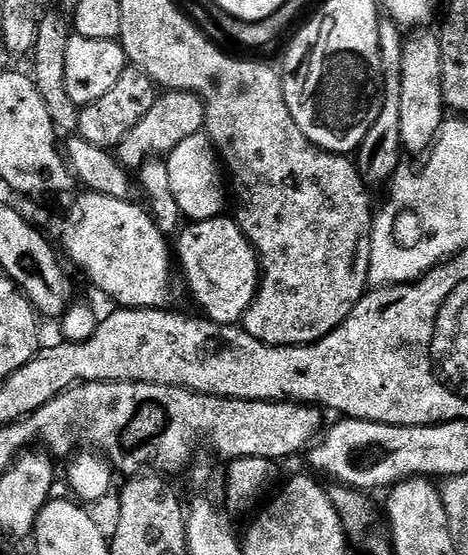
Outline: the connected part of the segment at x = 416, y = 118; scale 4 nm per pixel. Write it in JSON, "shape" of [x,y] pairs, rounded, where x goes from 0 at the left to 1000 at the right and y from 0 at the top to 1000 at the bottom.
{"shape":[[[902,49],[878,58],[885,61],[870,65],[861,88],[855,247],[859,268],[880,279],[917,274],[953,218],[947,151],[940,150],[942,68],[919,56]]]}

